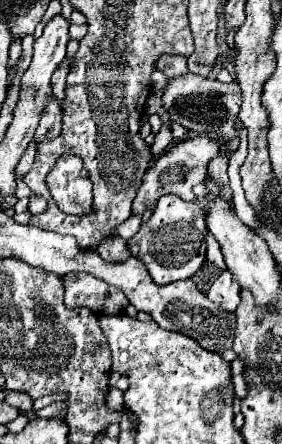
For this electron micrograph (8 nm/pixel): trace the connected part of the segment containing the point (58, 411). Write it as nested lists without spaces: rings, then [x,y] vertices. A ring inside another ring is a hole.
[[[55,402],[49,406],[46,406],[36,411],[35,413],[36,416],[39,418],[61,417],[64,420],[67,413],[66,403]]]

